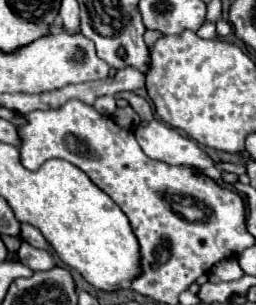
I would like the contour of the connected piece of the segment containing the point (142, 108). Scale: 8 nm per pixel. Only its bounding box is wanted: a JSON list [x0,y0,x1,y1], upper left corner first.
[115,92,154,121]

